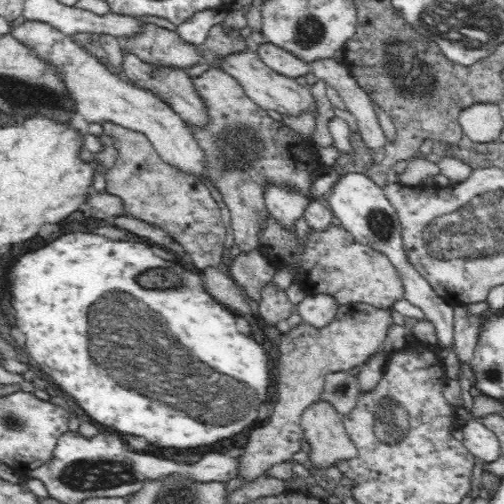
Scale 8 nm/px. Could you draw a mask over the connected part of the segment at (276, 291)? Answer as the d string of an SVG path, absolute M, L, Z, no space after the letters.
M272 281L262 287L258 304L260 305L260 316L268 326L281 317L288 318L295 308L288 298L286 289L280 288Z

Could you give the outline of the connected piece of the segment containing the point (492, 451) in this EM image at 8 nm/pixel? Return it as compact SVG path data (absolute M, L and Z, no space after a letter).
M480 420L468 422L461 428L460 436L464 446L478 460L490 463L501 457L500 439Z

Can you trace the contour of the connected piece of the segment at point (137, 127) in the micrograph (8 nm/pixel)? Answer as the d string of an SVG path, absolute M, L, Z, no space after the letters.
M28 20L10 33L60 69L70 93L76 99L76 111L88 122L112 121L124 128L145 134L164 162L176 165L176 168L192 176L200 173L205 175L204 150L195 141L181 116L157 94L136 88L136 85L126 84L122 76L118 77L107 65L98 61L97 51L92 53L89 49L74 44L70 35L59 32L51 24Z

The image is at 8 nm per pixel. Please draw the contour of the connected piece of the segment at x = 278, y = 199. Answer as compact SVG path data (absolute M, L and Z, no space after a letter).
M268 186L264 190L263 202L263 207L268 207L275 221L280 226L287 226L288 231L297 230L296 222L310 206L310 199L297 190L285 190L277 186Z

